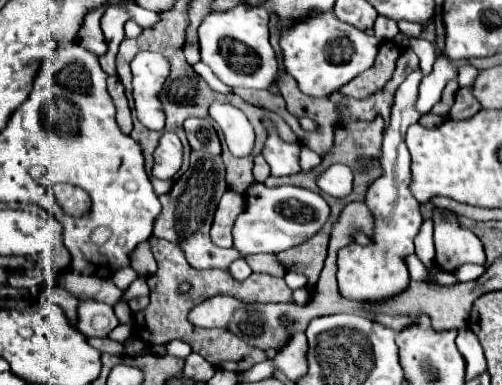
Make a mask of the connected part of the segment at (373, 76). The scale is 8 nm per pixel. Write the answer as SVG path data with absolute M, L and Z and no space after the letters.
M392 41L382 43L374 65L368 71L354 77L354 81L344 85L342 93L352 95L352 97L368 97L370 93L382 89L384 83L392 77L392 71L396 67L398 57L400 57L400 49Z

